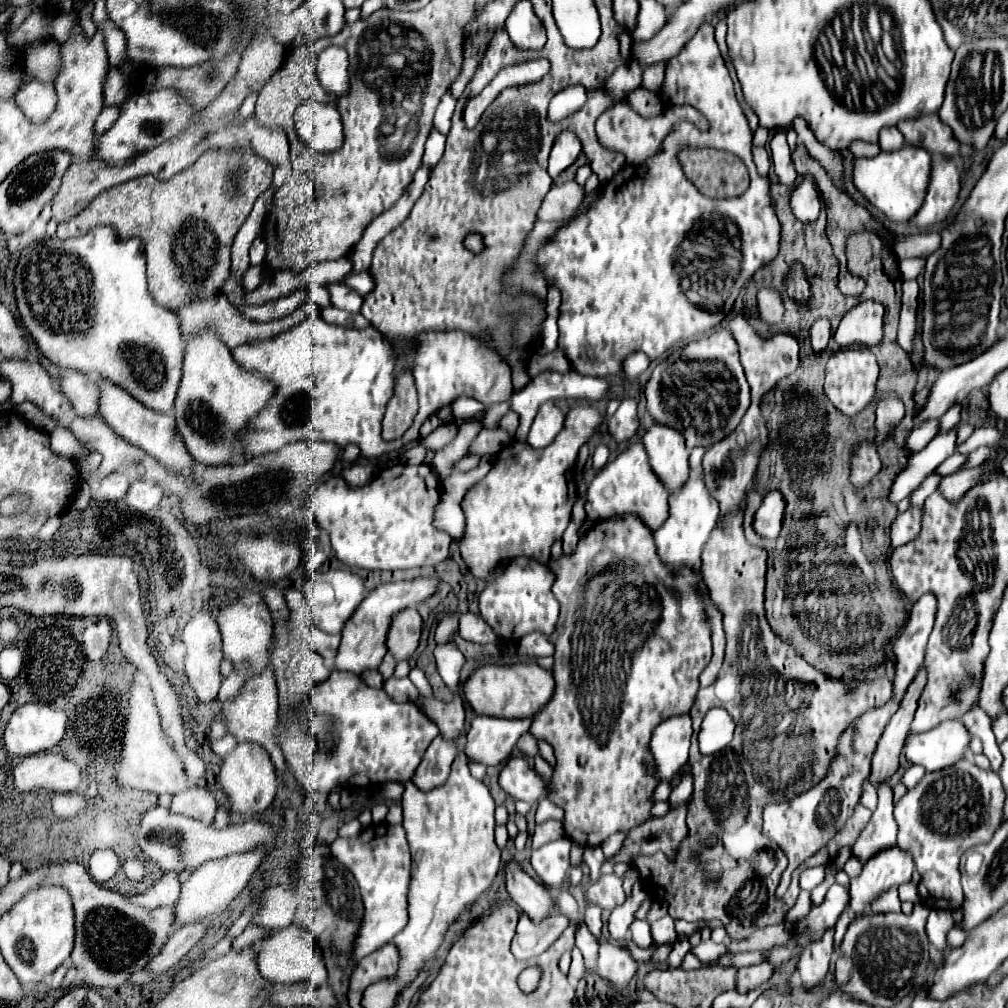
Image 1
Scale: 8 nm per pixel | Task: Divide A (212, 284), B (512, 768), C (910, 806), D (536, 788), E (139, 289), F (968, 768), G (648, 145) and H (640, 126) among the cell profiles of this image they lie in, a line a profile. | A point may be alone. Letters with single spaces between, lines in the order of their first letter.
A
B D
C F
E
G H

